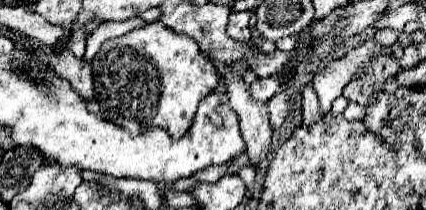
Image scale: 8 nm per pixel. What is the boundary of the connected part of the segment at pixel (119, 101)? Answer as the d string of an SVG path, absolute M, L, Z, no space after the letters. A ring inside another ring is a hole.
M161 21L147 23L145 27L133 29L117 39L105 41L101 51L91 61L91 65L93 65L95 97L101 107L101 117L107 121L115 121L121 127L127 127L131 135L135 131L141 131L143 125L153 125L153 127L163 127L173 139L179 139L185 133L187 125L191 125L199 101L207 93L211 93L219 83L219 75L215 75L215 69L211 67L211 63L207 63L207 57L201 53L195 39L165 27Z

